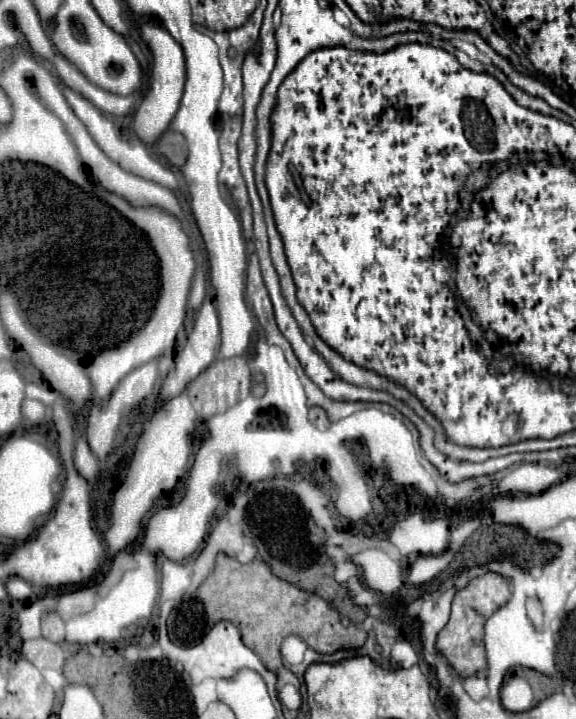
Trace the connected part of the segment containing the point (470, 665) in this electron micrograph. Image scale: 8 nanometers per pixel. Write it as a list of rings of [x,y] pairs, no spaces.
[[[487,572],[483,576],[473,578],[465,588],[461,588],[451,604],[451,618],[447,626],[439,632],[437,648],[443,656],[447,656],[453,670],[461,676],[471,676],[485,668],[485,622],[487,618],[499,610],[509,600],[509,580],[497,572]]]

